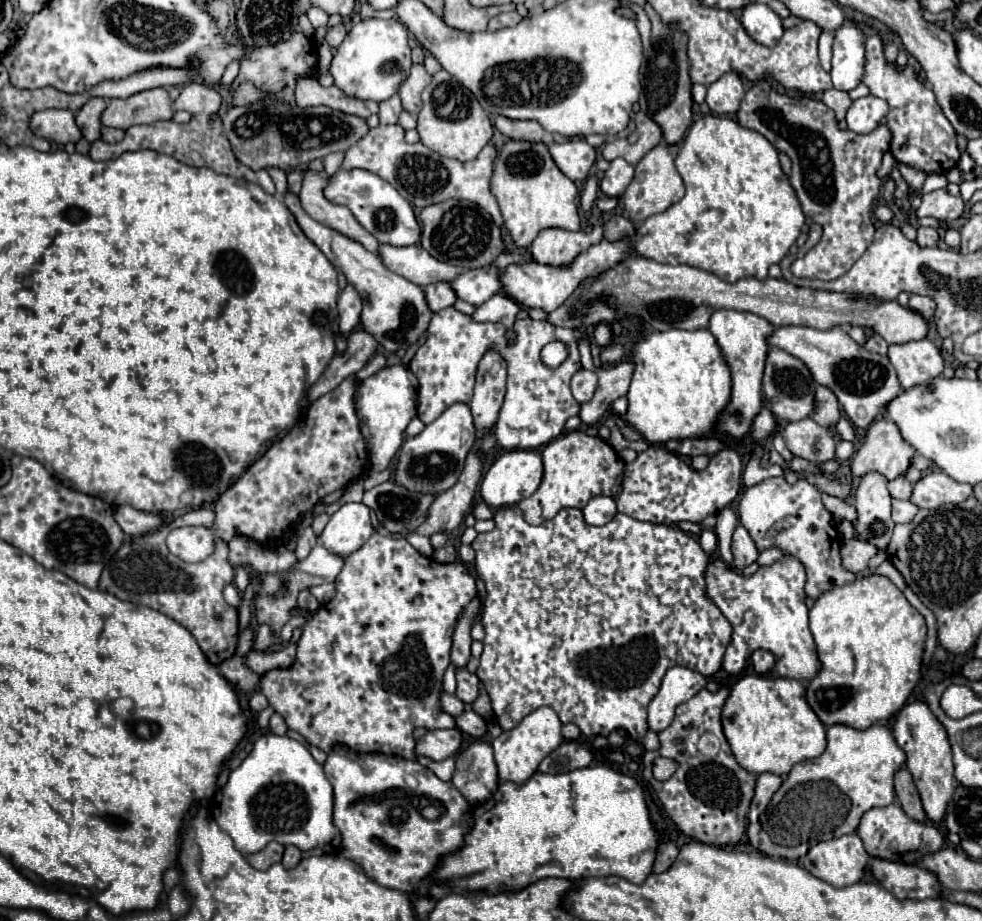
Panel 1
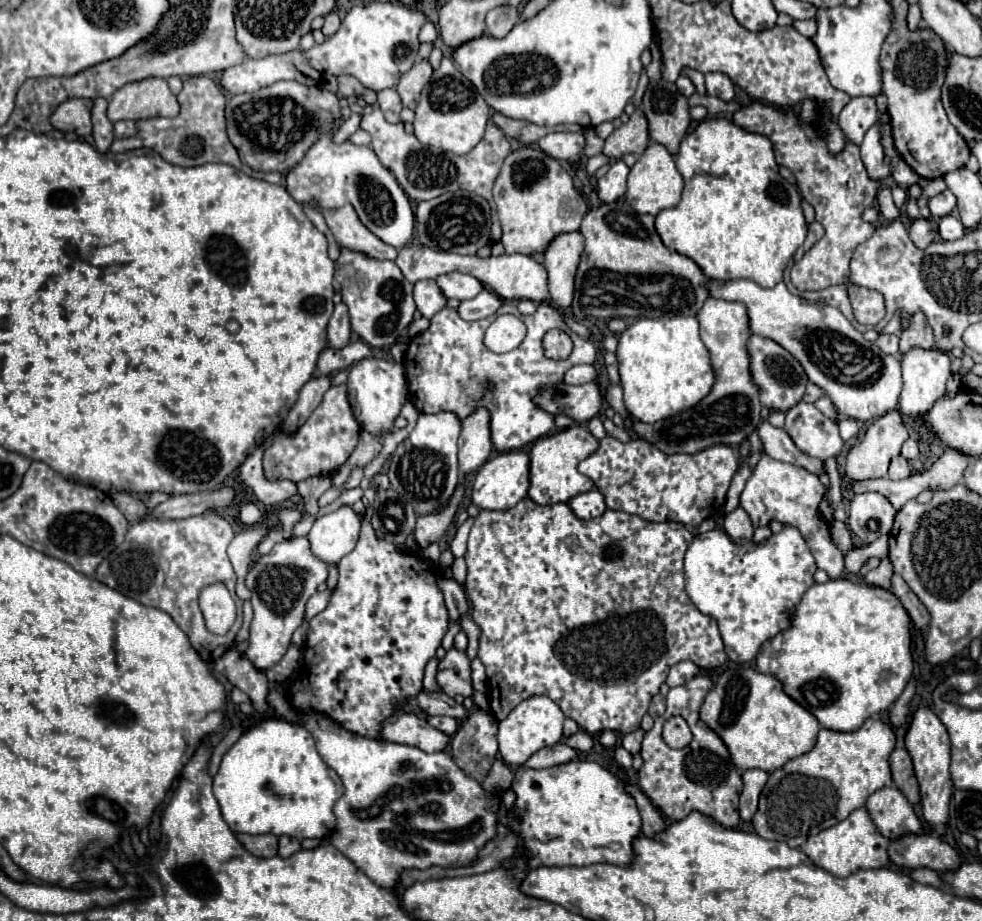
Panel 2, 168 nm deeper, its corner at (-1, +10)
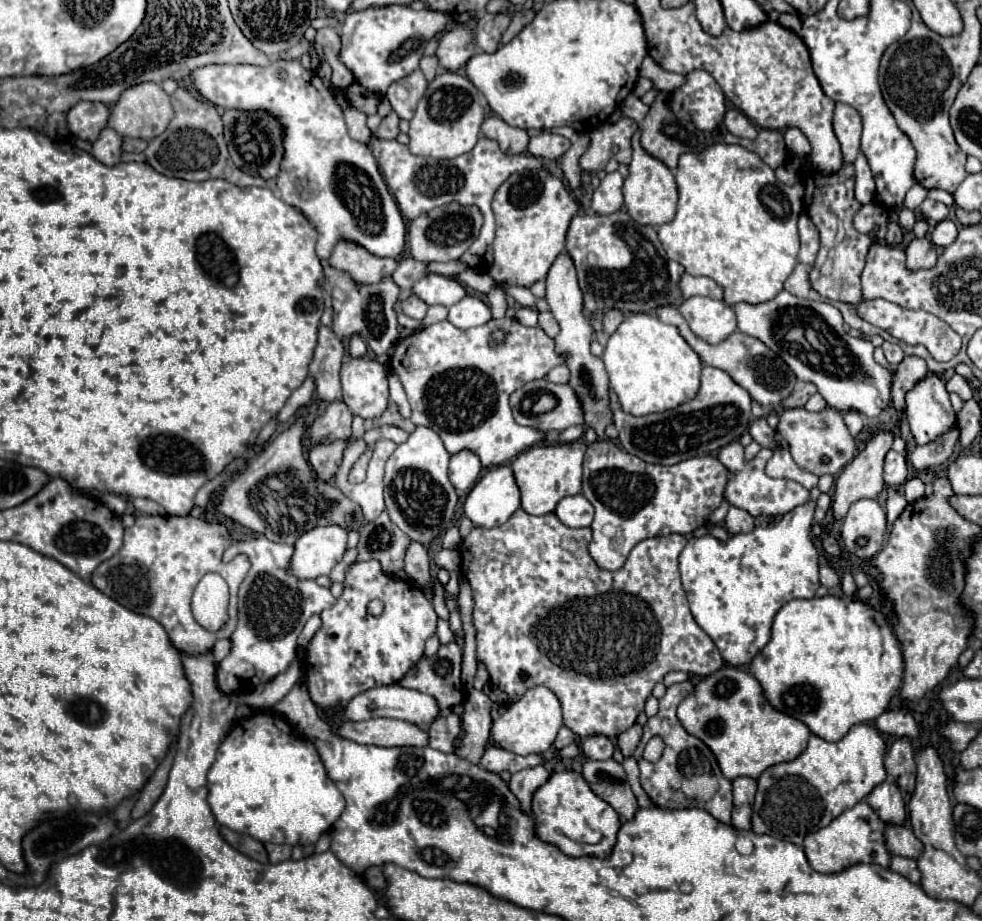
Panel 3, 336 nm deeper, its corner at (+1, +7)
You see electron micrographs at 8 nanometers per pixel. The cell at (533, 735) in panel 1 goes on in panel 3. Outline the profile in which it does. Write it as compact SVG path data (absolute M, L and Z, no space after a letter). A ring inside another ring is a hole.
M535 685L535 687L527 689L521 695L521 699L511 703L507 707L507 711L497 721L493 721L491 737L495 739L495 743L499 747L509 749L509 751L513 751L517 755L543 753L543 751L547 751L553 745L561 725L563 725L561 703L559 703L557 695L545 685Z

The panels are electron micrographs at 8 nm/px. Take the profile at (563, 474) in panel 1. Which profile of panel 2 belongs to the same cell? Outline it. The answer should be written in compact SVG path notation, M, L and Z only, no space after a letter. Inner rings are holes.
M575 424L565 430L559 430L551 436L539 438L531 448L531 486L529 486L529 498L537 504L557 504L557 502L569 502L577 494L589 492L595 488L595 482L581 474L577 470L579 462L589 458L599 448L599 440L589 432L589 428Z

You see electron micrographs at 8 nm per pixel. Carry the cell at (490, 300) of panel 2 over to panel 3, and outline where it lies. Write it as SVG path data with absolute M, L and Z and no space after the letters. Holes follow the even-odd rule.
M463 297L459 303L449 307L447 321L453 323L457 329L469 329L475 325L483 325L491 319L491 309L477 297Z

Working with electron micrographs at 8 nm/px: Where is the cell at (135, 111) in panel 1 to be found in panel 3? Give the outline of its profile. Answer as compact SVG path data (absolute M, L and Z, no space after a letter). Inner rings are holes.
M141 83L141 85L129 87L121 95L117 105L113 105L111 117L109 117L109 127L115 129L123 137L135 137L135 139L151 141L167 129L171 119L173 119L173 107L171 107L169 95L163 91L163 87L157 83Z

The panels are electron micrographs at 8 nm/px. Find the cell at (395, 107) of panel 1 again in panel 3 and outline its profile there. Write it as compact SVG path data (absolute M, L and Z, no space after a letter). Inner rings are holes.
M395 113L385 117L373 135L379 139L395 139L399 135L399 117Z

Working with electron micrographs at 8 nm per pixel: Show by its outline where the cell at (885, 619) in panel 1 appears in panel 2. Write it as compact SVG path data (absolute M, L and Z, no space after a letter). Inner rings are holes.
M847 578L813 584L795 608L791 628L779 632L759 648L757 670L775 674L783 682L787 694L809 710L823 728L837 732L857 730L871 714L889 710L913 674L909 612L899 596L879 586L859 584Z

